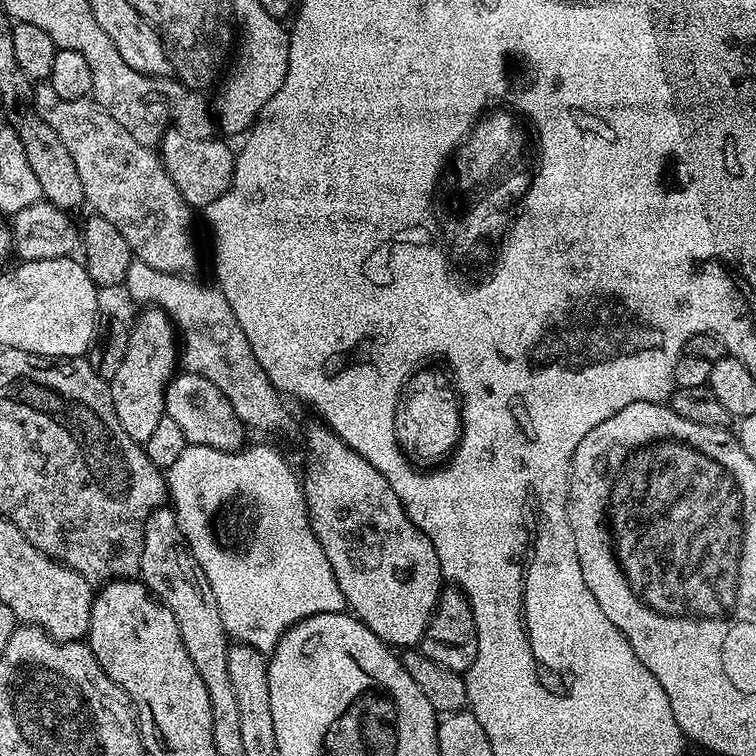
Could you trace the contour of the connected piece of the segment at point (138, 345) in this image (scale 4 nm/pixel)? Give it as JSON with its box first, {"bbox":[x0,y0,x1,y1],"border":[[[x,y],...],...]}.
{"bbox":[110,306,178,445],"border":[[[148,306],[141,312],[144,313],[137,318],[136,325],[131,325],[126,358],[122,358],[122,366],[118,374],[114,374],[110,387],[122,430],[126,430],[134,442],[144,445],[165,416],[164,391],[178,368],[178,332],[172,318],[160,307]]]}

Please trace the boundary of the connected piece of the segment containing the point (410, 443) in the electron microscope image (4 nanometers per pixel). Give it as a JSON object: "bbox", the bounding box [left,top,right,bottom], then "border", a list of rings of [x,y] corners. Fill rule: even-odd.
{"bbox":[396,370,462,470],"border":[[[421,370],[408,377],[396,408],[396,441],[413,465],[424,470],[443,465],[451,457],[462,431],[460,397],[453,381],[440,372],[428,371]]]}

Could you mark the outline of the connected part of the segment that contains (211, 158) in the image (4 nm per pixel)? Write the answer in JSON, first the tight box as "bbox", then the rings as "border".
{"bbox":[158,126,236,210],"border":[[[174,126],[169,127],[158,145],[158,155],[164,163],[166,174],[178,186],[178,194],[193,210],[203,210],[214,198],[218,198],[232,185],[232,175],[236,169],[236,157],[233,149],[228,149],[220,138],[207,140],[206,138],[186,138]]]}

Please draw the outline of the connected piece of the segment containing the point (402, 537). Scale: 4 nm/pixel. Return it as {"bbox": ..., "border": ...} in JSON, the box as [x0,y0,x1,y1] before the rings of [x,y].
{"bbox":[302,423,442,649],"border":[[[315,423],[310,426],[308,424],[306,428],[308,461],[304,464],[304,476],[302,472],[304,501],[308,507],[308,517],[312,523],[314,534],[322,546],[322,550],[326,550],[326,558],[330,558],[334,578],[338,578],[338,586],[342,590],[344,603],[350,609],[351,615],[355,616],[357,620],[361,620],[370,630],[374,630],[374,634],[378,634],[378,638],[393,649],[411,649],[413,646],[419,645],[424,631],[428,629],[428,623],[432,621],[432,612],[436,609],[437,602],[440,601],[442,577],[438,554],[434,554],[434,546],[430,546],[430,538],[426,538],[426,534],[422,534],[422,530],[418,530],[418,526],[406,514],[398,494],[394,494],[394,490],[390,490],[390,482],[386,482],[386,478],[382,474],[378,474],[378,470],[374,470],[374,466],[370,466],[370,462],[366,462],[366,458],[362,458],[362,454],[350,450],[350,446],[346,446],[346,442],[342,442],[342,438],[338,438],[338,434],[334,434],[327,424]]]}

